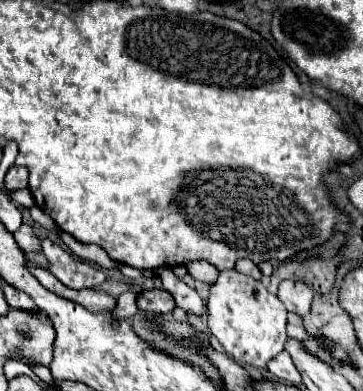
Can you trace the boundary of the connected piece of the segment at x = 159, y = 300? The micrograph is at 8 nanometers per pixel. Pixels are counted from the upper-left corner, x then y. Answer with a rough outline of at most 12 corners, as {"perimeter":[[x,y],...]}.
{"perimeter":[[165,289],[143,291],[137,307],[169,315],[175,299]]}

